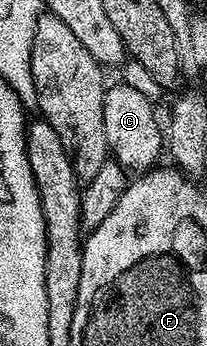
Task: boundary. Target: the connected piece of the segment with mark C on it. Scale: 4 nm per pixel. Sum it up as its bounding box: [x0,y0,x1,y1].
[103,85,165,171]

